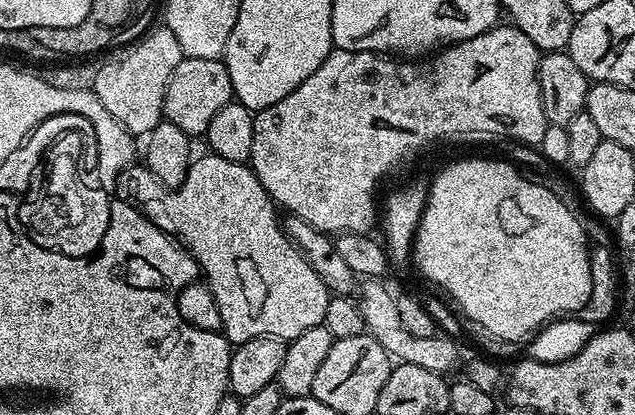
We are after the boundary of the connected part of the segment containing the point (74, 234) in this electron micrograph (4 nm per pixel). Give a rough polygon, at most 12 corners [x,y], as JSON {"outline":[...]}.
{"outline":[[53,152],[46,184],[18,209],[36,245],[84,259],[110,223],[111,196]]}

